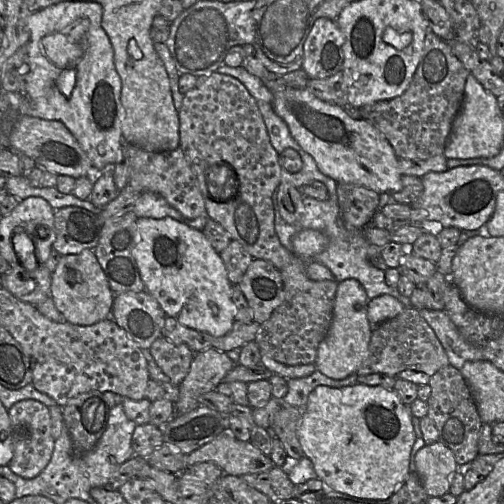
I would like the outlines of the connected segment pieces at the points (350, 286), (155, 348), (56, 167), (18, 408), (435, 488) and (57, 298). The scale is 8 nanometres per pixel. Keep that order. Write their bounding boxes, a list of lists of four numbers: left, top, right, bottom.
[[315,279,372,380],[149,336,194,386],[9,115,94,179],[8,399,55,478],[415,441,459,497],[50,249,114,326]]

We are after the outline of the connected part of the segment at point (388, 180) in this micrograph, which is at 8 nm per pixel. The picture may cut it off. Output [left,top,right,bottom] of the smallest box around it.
[242,56,403,193]

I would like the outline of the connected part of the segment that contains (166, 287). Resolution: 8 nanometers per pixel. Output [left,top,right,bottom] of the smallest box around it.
[132,217,235,337]

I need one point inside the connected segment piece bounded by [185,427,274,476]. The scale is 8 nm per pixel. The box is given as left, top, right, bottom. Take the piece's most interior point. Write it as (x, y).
(235, 457)

